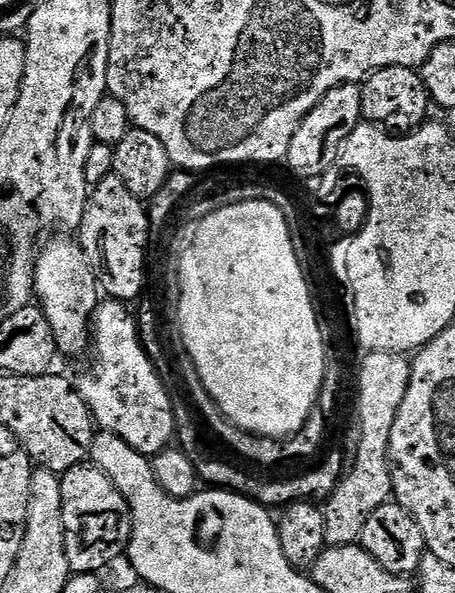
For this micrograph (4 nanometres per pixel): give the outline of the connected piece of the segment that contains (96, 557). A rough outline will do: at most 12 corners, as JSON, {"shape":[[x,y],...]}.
{"shape":[[91,462],[60,476],[66,562],[103,573],[127,553],[126,498]]}

